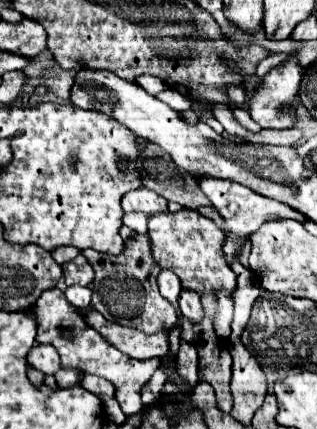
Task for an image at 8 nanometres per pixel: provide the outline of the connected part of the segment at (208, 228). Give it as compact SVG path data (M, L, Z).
M182 209L178 213L158 213L150 217L148 236L152 239L152 256L162 269L174 271L184 289L192 289L200 295L216 293L218 297L218 313L216 313L216 333L222 339L230 337L230 321L232 321L232 291L236 289L236 277L232 269L226 265L222 255L224 233L216 227L216 223L198 211Z

